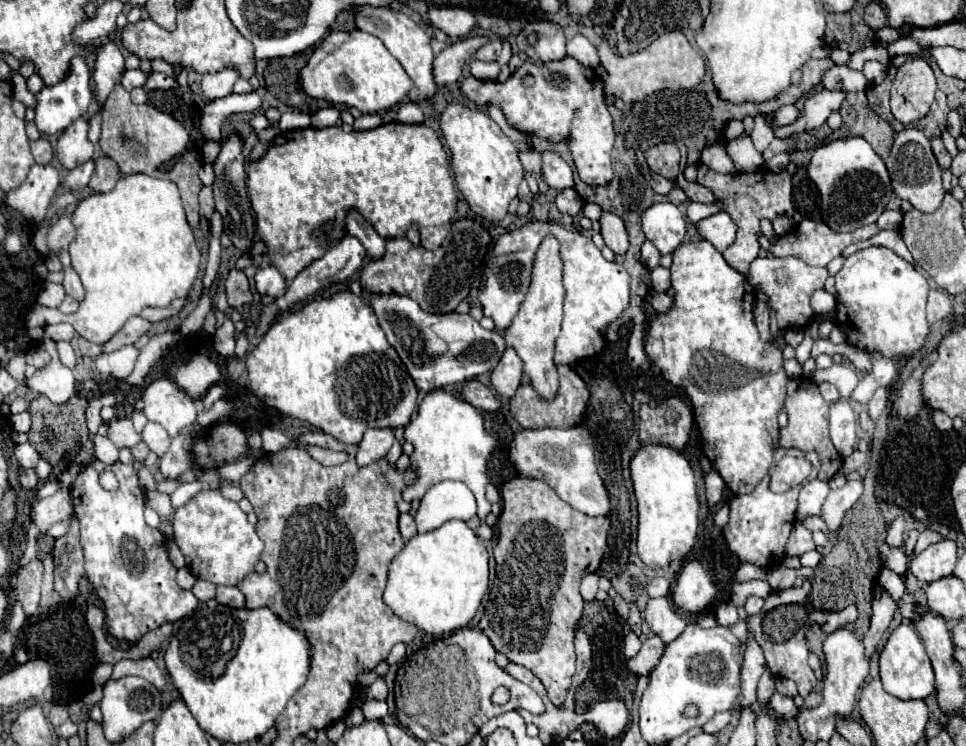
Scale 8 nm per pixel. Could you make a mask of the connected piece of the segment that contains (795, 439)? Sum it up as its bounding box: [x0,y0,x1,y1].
[780,378,842,480]

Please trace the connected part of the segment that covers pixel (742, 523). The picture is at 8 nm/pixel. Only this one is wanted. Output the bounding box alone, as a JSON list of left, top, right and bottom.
[724,478,798,568]

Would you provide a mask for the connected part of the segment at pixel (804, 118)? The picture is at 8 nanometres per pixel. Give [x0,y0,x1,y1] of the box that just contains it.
[774,90,846,136]

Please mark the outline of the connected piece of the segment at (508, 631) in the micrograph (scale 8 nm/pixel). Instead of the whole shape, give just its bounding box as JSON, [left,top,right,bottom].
[478,478,610,706]

